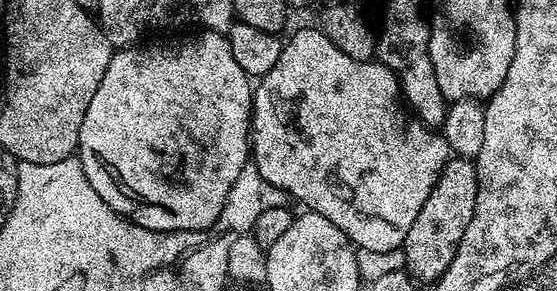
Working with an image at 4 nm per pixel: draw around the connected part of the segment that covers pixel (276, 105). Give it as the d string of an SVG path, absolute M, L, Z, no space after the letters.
M304 27L292 36L287 36L282 57L278 57L278 65L274 65L270 73L259 76L255 84L250 132L250 155L254 160L254 166L262 173L262 177L273 183L277 189L291 198L293 195L298 202L305 203L303 206L307 210L317 211L322 217L326 217L326 221L334 221L334 225L338 225L338 229L342 229L342 233L346 233L346 237L351 243L355 243L357 248L375 251L395 251L403 248L406 233L410 233L410 225L414 225L414 217L418 217L422 205L426 205L430 189L434 189L442 169L449 161L450 150L447 141L439 130L429 127L427 123L421 123L409 114L402 102L398 77L385 63L354 61L352 57L346 57L346 53L342 53L342 49L338 49L338 45L334 45L334 41L330 41L330 37L326 37L323 30L313 27Z

